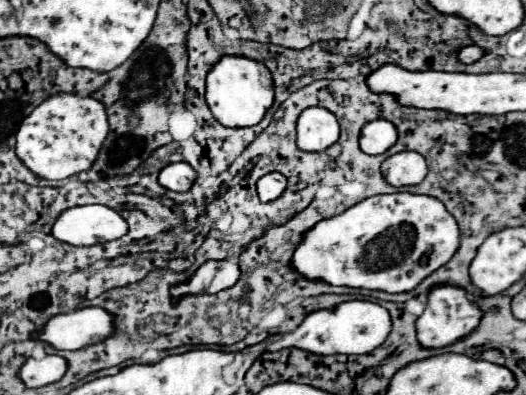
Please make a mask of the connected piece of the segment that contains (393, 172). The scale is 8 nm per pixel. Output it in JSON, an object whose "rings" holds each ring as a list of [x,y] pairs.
{"rings":[[[403,151],[385,159],[385,163],[381,165],[381,173],[389,185],[407,187],[407,185],[417,185],[425,179],[427,165],[419,153]]]}

